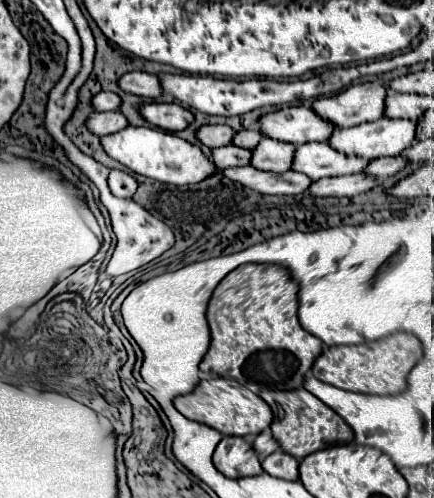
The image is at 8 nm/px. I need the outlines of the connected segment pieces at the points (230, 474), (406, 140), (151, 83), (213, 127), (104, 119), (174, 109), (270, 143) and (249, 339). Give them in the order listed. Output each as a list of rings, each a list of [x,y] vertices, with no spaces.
[[[225,436],[215,448],[213,464],[227,478],[257,476],[263,472],[253,446],[241,436]]]
[[[379,118],[351,128],[335,130],[329,138],[333,150],[347,156],[375,160],[381,156],[397,156],[411,146],[415,138],[415,122]]]
[[[127,72],[117,80],[119,88],[143,98],[157,98],[161,94],[159,78],[145,72]]]
[[[205,124],[205,126],[201,126],[201,128],[195,132],[197,140],[199,140],[201,144],[209,146],[209,148],[219,148],[219,146],[231,144],[231,136],[233,136],[233,134],[235,134],[235,132],[233,132],[229,126],[225,126],[225,124]]]
[[[91,112],[87,118],[87,130],[97,136],[107,136],[125,126],[127,120],[121,112]]]
[[[145,102],[139,106],[139,114],[153,126],[177,132],[193,122],[193,114],[179,104],[167,102]]]
[[[263,138],[251,152],[251,166],[267,172],[287,172],[291,168],[291,156],[295,152],[293,144],[283,144],[277,140]]]
[[[243,264],[239,268],[235,268],[233,272],[229,272],[229,276],[219,282],[219,286],[215,288],[211,300],[209,300],[209,308],[207,308],[207,322],[209,322],[209,332],[211,332],[211,344],[209,344],[209,350],[201,362],[201,370],[203,372],[215,372],[217,376],[227,376],[231,374],[231,378],[235,378],[239,384],[247,386],[249,390],[295,390],[295,388],[301,388],[303,386],[303,380],[305,380],[305,374],[307,370],[311,368],[311,364],[315,362],[315,358],[321,354],[323,350],[323,342],[313,336],[313,334],[307,334],[299,320],[297,320],[297,282],[289,276],[289,272],[283,268],[283,266],[275,266],[275,264]]]

